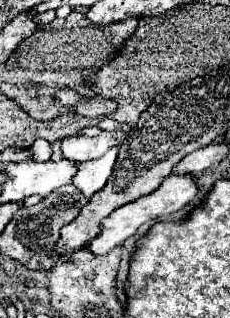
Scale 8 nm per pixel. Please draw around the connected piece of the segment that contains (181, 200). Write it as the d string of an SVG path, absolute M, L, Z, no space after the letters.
M171 175L165 177L165 181L161 183L161 187L155 189L153 193L149 193L149 195L145 195L145 197L139 197L137 201L133 201L133 203L129 203L129 205L125 205L125 207L115 209L115 211L101 223L101 233L99 233L93 241L87 243L87 249L89 249L93 255L97 255L97 257L107 255L113 247L121 245L125 239L129 239L131 235L135 235L135 231L137 231L143 223L153 221L153 219L157 219L157 217L165 217L165 215L169 215L169 213L175 213L175 211L183 209L183 207L195 197L195 193L197 193L197 185L195 185L195 179L193 179L193 177L171 177Z

